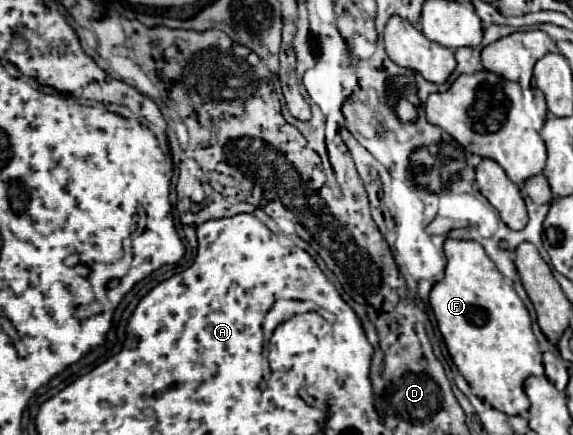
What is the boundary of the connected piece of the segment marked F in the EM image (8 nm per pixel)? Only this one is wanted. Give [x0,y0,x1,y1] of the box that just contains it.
[429,239,545,415]

